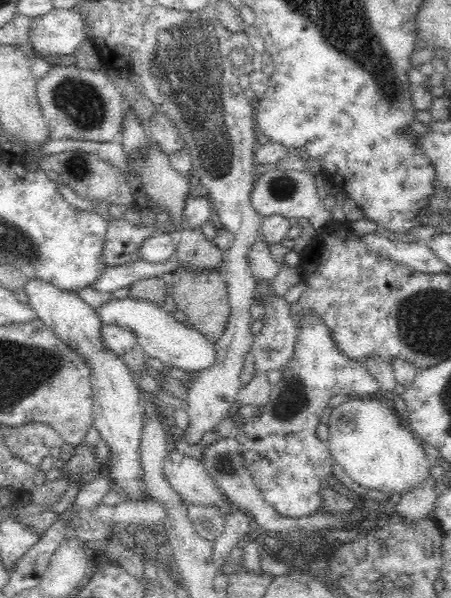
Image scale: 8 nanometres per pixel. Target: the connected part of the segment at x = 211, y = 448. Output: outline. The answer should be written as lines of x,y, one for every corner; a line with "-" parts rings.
234,436
218,440
216,444
203,445
202,449
203,458
201,461
204,465
204,471
212,478
214,485
218,487
218,491
224,495
224,499
232,504
234,510
248,514
251,519
256,521
263,532
270,535
277,535
280,531
317,531
338,526
345,526
348,529
357,526
358,522
362,522
368,516
368,514
364,514
364,516
356,516
356,514
346,516
345,513
340,516
331,516
331,514
319,514
318,511
310,514
310,516
302,516
302,518
282,516
282,514
276,512
270,503
265,501
262,492
256,488
252,475
246,470
240,444

